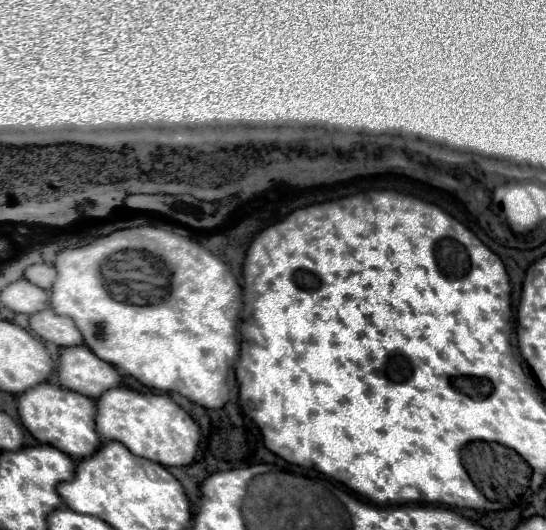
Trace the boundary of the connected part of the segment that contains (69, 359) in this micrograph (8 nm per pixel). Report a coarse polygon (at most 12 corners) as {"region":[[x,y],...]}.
{"region":[[86,345],[62,349],[58,381],[98,399],[120,373]]}

